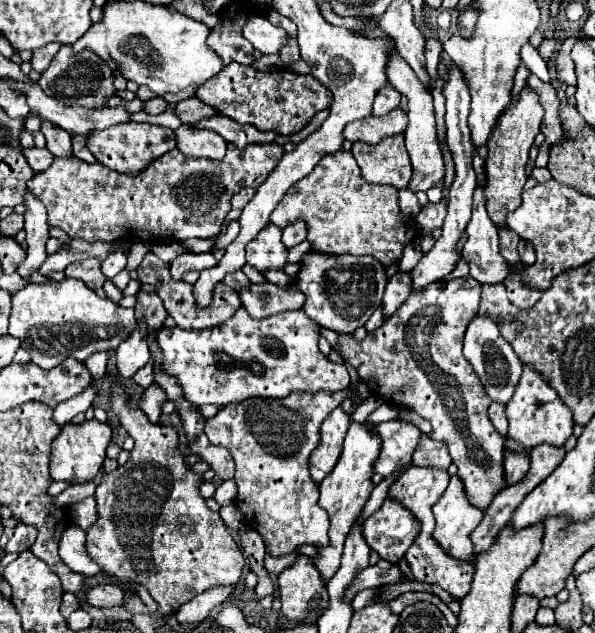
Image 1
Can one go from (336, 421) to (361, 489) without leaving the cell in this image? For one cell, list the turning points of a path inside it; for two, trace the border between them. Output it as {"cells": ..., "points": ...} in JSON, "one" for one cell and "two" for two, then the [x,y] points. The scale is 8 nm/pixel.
{"cells":"two","points":[[319,485],[335,469],[341,457],[347,430],[352,421]]}

